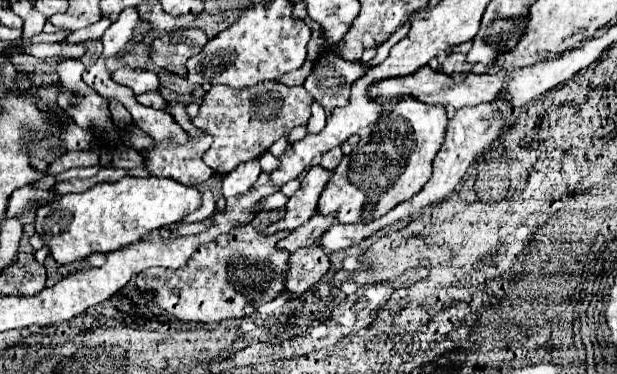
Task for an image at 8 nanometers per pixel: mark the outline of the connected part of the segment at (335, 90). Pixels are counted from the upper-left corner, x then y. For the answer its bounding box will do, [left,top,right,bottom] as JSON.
[303,49,365,111]

